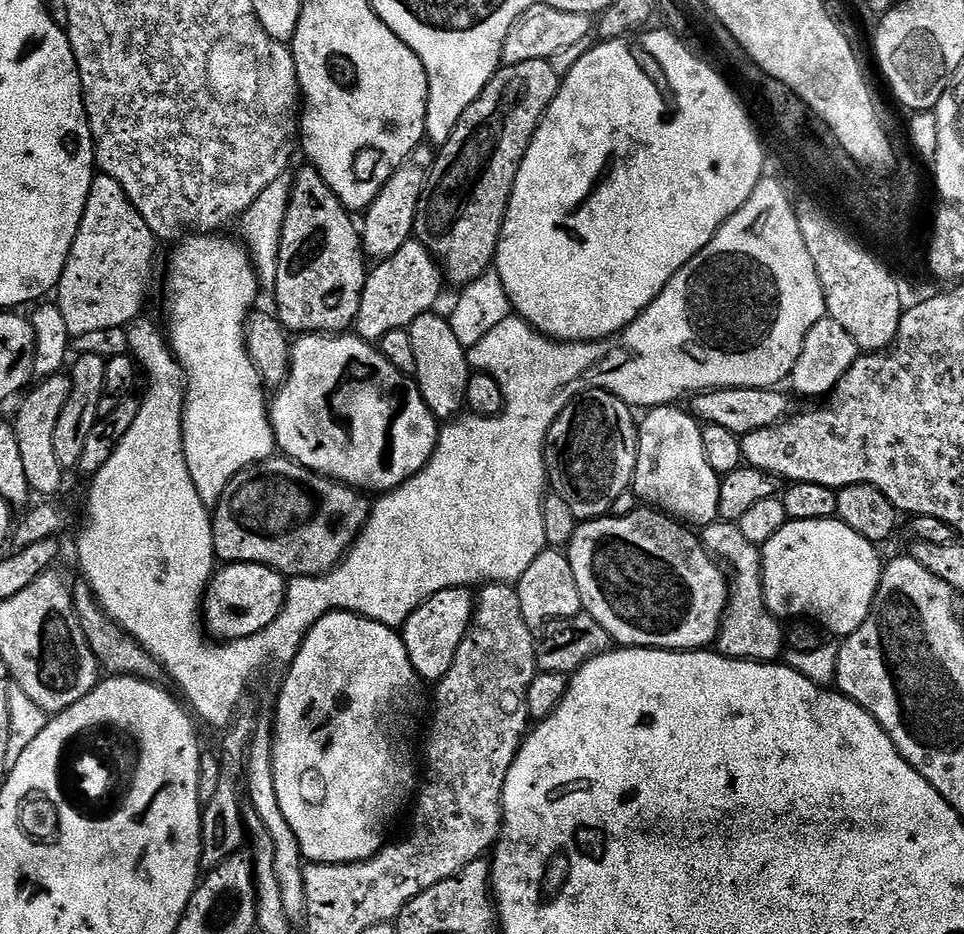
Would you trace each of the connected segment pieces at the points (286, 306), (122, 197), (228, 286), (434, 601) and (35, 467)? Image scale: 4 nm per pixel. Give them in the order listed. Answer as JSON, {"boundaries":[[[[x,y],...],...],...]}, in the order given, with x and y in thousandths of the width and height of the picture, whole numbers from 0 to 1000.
{"boundaries":[[[[315,178],[311,185],[306,185],[303,195],[303,211],[301,212],[301,222],[297,225],[297,238],[293,242],[293,255],[290,256],[290,271],[288,272],[288,298],[284,316],[286,316],[285,337],[291,347],[303,358],[318,358],[321,355],[331,355],[333,358],[357,358],[368,348],[369,337],[371,336],[371,328],[376,323],[376,310],[378,304],[382,301],[384,290],[383,284],[378,284],[380,279],[380,271],[378,269],[378,259],[376,256],[374,245],[365,237],[366,228],[357,222],[354,214],[349,211],[346,203],[342,203],[342,199],[338,199],[338,195],[334,191],[334,186],[330,186],[330,182],[323,178]]],[[[107,186],[96,188],[93,208],[89,212],[89,225],[85,229],[73,276],[58,307],[58,327],[67,342],[72,361],[89,359],[99,362],[103,355],[116,355],[119,351],[128,353],[147,337],[149,324],[154,321],[154,307],[162,291],[162,264],[164,258],[161,251],[156,242],[151,242],[147,229],[143,229],[124,196]]],[[[199,251],[188,256],[182,262],[178,270],[178,279],[174,283],[174,347],[172,346],[172,363],[177,372],[184,388],[191,394],[193,414],[191,416],[191,446],[189,448],[189,469],[191,470],[191,485],[193,486],[193,499],[197,503],[197,512],[205,525],[205,533],[217,542],[222,542],[230,533],[232,522],[251,503],[258,501],[260,497],[267,497],[278,493],[287,483],[286,466],[282,459],[282,446],[280,433],[274,423],[276,416],[270,407],[268,396],[257,378],[257,340],[267,329],[266,320],[272,314],[270,297],[266,294],[266,284],[261,282],[257,273],[256,264],[248,256],[240,257],[233,251]]],[[[468,630],[450,636],[417,670],[419,691],[425,700],[425,709],[436,723],[437,729],[455,730],[467,717],[471,709],[471,700],[475,700],[475,692],[479,683],[483,683],[485,672],[490,669],[492,638],[485,630]]],[[[71,400],[47,403],[40,410],[20,429],[22,433],[17,441],[15,457],[19,465],[19,479],[27,503],[27,516],[31,516],[34,528],[41,530],[43,527],[46,530],[43,532],[54,533],[57,532],[54,530],[65,520],[68,510],[68,503],[56,487],[56,460],[60,460],[60,448],[64,443],[68,426],[73,424],[75,404]]]]}

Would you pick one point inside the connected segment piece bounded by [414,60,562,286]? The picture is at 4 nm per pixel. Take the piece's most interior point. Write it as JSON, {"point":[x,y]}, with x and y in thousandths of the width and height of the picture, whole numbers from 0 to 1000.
{"point":[479,225]}

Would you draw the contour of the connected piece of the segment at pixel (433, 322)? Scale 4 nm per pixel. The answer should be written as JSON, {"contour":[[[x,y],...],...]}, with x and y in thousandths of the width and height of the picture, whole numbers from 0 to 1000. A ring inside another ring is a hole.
{"contour":[[[449,332],[429,340],[422,353],[425,367],[429,370],[432,412],[436,415],[442,435],[452,444],[453,451],[465,452],[482,436],[488,391],[483,374],[471,358],[468,342],[464,337],[455,338],[454,335],[455,333]]]}

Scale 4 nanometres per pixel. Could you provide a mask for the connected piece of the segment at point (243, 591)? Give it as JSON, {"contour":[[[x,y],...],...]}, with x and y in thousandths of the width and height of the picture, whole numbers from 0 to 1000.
{"contour":[[[232,604],[221,616],[212,635],[211,667],[215,676],[228,687],[259,683],[276,675],[276,670],[288,662],[298,631],[296,618],[284,608],[271,604]]]}

